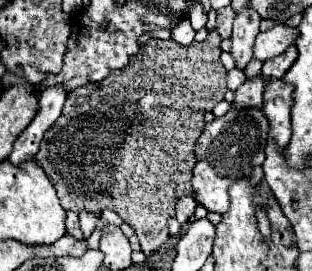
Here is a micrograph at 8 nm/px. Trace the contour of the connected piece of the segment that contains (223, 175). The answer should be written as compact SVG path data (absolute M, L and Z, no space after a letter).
M230 107L230 111L210 123L206 123L202 135L196 143L196 167L192 187L196 201L208 211L224 215L230 207L228 189L234 181L250 177L250 171L256 165L262 165L266 159L264 147L268 139L268 119L262 107Z

